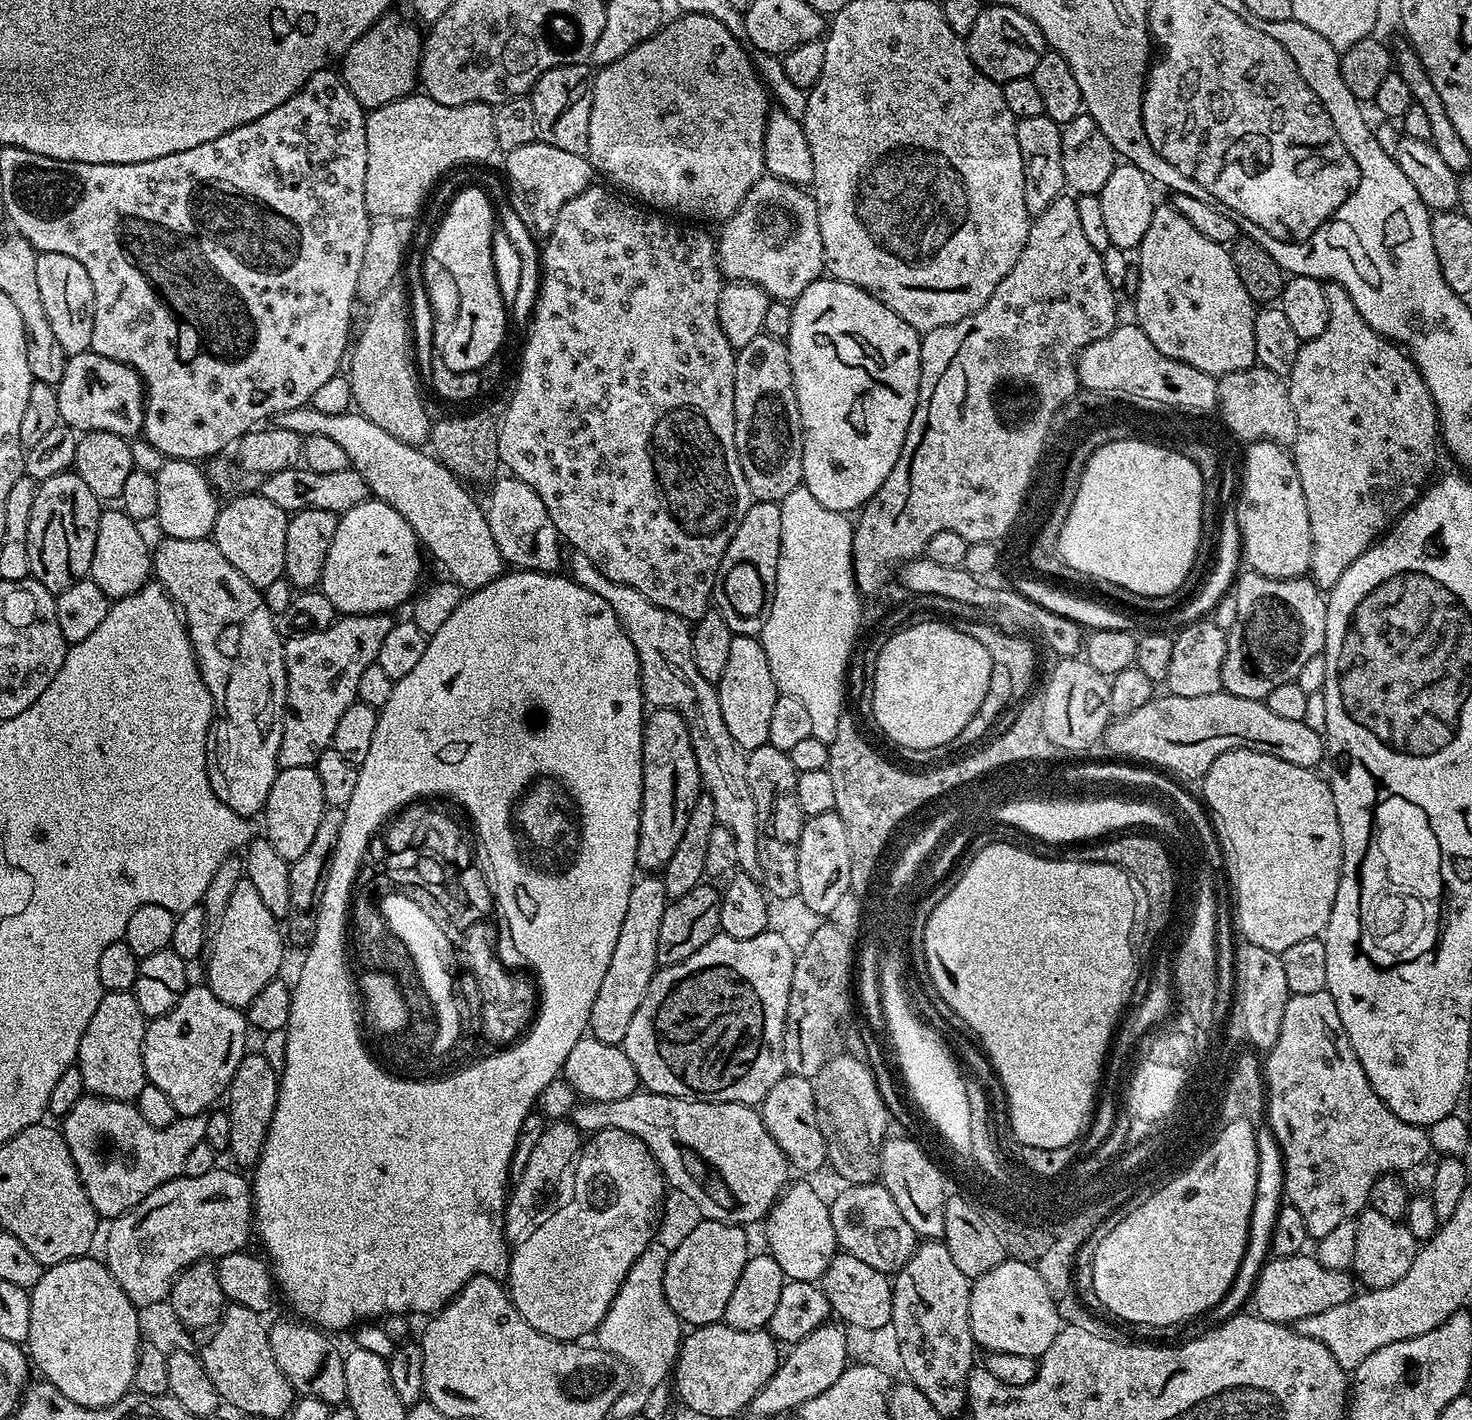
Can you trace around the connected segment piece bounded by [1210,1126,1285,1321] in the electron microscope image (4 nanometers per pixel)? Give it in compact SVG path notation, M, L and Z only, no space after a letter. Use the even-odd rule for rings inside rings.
M1267 1126L1256 1128L1256 1145L1258 1146L1258 1186L1254 1194L1254 1210L1248 1227L1248 1248L1244 1252L1242 1262L1236 1271L1234 1282L1229 1286L1228 1293L1210 1309L1211 1315L1216 1315L1217 1321L1229 1320L1241 1311L1240 1308L1249 1303L1252 1291L1256 1285L1256 1279L1261 1268L1264 1267L1270 1256L1270 1245L1272 1243L1272 1227L1276 1221L1276 1215L1280 1209L1284 1195L1284 1156L1280 1152L1278 1142L1274 1138L1272 1129Z

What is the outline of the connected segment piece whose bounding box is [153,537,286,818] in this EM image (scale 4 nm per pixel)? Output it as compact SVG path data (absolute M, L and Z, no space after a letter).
M165 537L161 541L160 546L157 549L155 547L153 551L154 580L155 583L164 589L164 593L172 599L172 603L176 605L183 619L184 627L187 628L188 637L192 643L192 651L196 653L196 665L200 671L200 677L212 699L215 715L219 717L210 729L206 766L204 767L210 778L212 794L217 796L223 804L230 806L230 810L234 810L234 814L245 818L259 817L264 811L264 803L270 794L270 786L274 782L274 778L280 768L278 746L282 744L282 726L284 725L284 714L286 711L284 706L284 699L286 698L286 666L284 665L284 640L282 639L282 633L276 629L274 615L267 608L261 589L256 588L250 582L246 582L246 578L242 578L242 574L238 574L238 570L234 570L234 566L223 557L217 544L210 538L170 539Z

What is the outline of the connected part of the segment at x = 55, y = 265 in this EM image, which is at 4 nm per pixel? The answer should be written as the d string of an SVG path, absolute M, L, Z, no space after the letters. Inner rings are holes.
M41 252L36 258L38 270L38 291L42 294L42 306L46 309L46 318L50 318L50 327L58 337L62 350L69 356L82 354L92 347L90 334L94 334L94 285L90 282L90 274L86 274L86 266L82 262L69 258L67 254Z

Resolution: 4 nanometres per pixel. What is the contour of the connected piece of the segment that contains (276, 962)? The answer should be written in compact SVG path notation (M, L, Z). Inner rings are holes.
M248 879L240 880L227 903L218 938L211 940L214 944L213 957L206 964L206 987L222 998L222 1002L241 1010L247 1009L262 986L281 975L286 940L281 925L279 928L276 924L279 924L278 917L266 910L258 890L254 890Z

